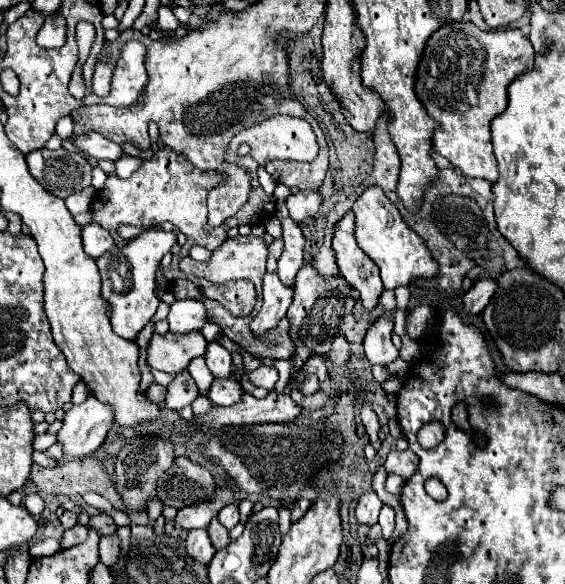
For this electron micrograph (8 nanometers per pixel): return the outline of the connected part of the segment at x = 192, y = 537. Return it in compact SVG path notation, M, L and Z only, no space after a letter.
M190 530L184 548L186 548L188 556L192 556L192 560L196 560L200 564L208 564L216 552L206 530Z

